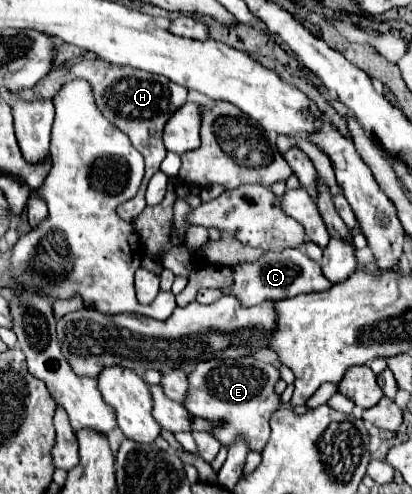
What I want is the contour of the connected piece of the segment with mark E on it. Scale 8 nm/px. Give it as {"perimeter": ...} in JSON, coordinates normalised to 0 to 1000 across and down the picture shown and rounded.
{"perimeter":[[[619,723],[590,727],[512,727],[478,735],[459,755],[459,804],[449,824],[464,840],[532,856],[517,864],[517,885],[541,905],[556,905],[580,885],[595,885],[604,913],[633,913],[653,889],[653,848],[682,824],[682,800],[667,796],[667,775],[682,767],[667,739],[624,731]]]}

